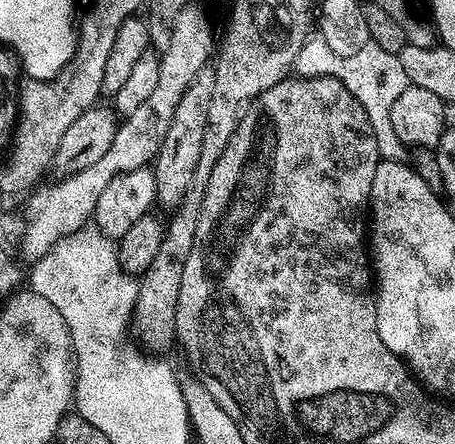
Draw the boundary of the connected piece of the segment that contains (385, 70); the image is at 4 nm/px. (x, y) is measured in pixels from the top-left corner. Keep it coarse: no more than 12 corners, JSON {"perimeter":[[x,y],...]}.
{"perimeter":[[311,35],[292,69],[335,77],[372,123],[379,154],[407,160],[392,103],[410,84],[398,54],[369,40],[339,56]]}

